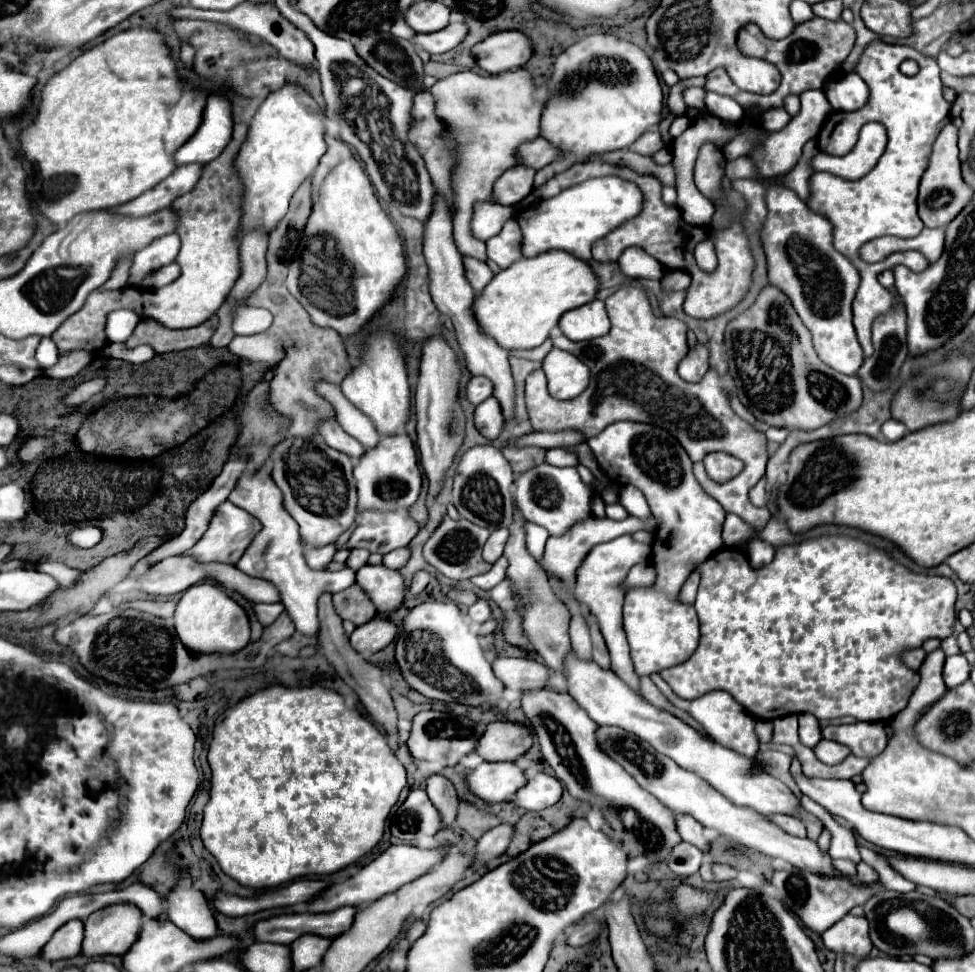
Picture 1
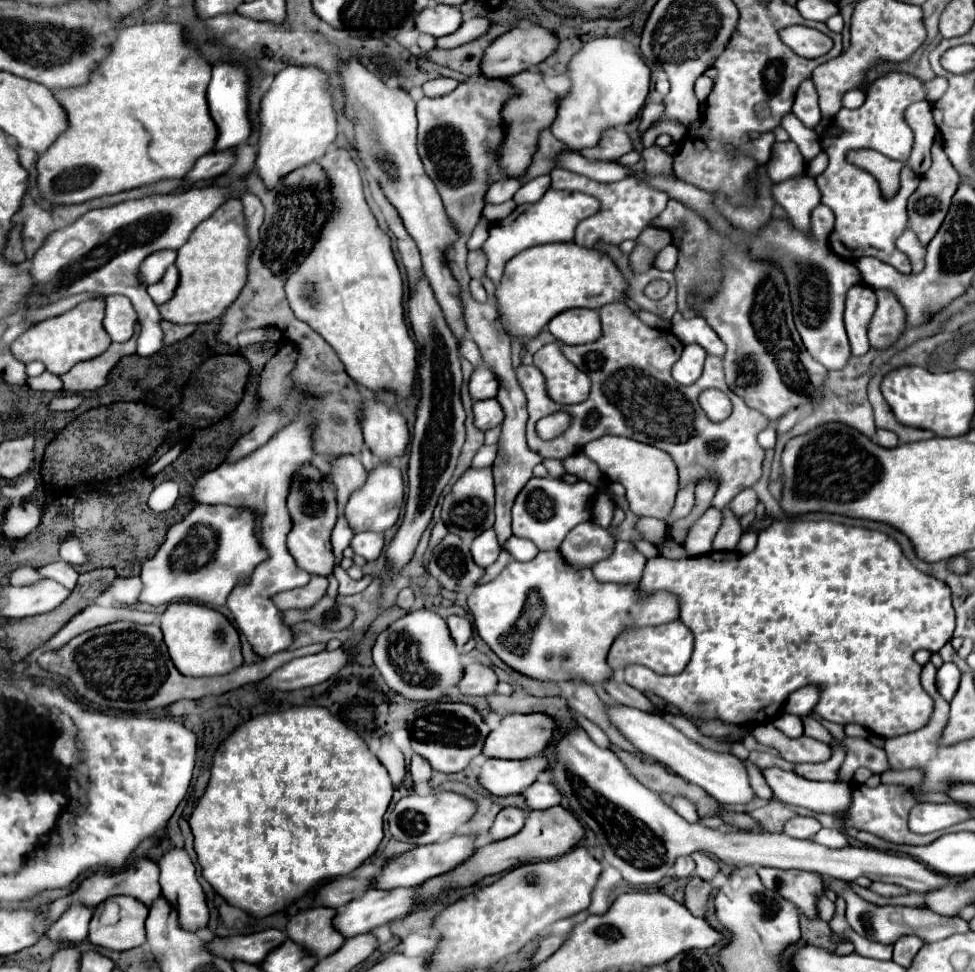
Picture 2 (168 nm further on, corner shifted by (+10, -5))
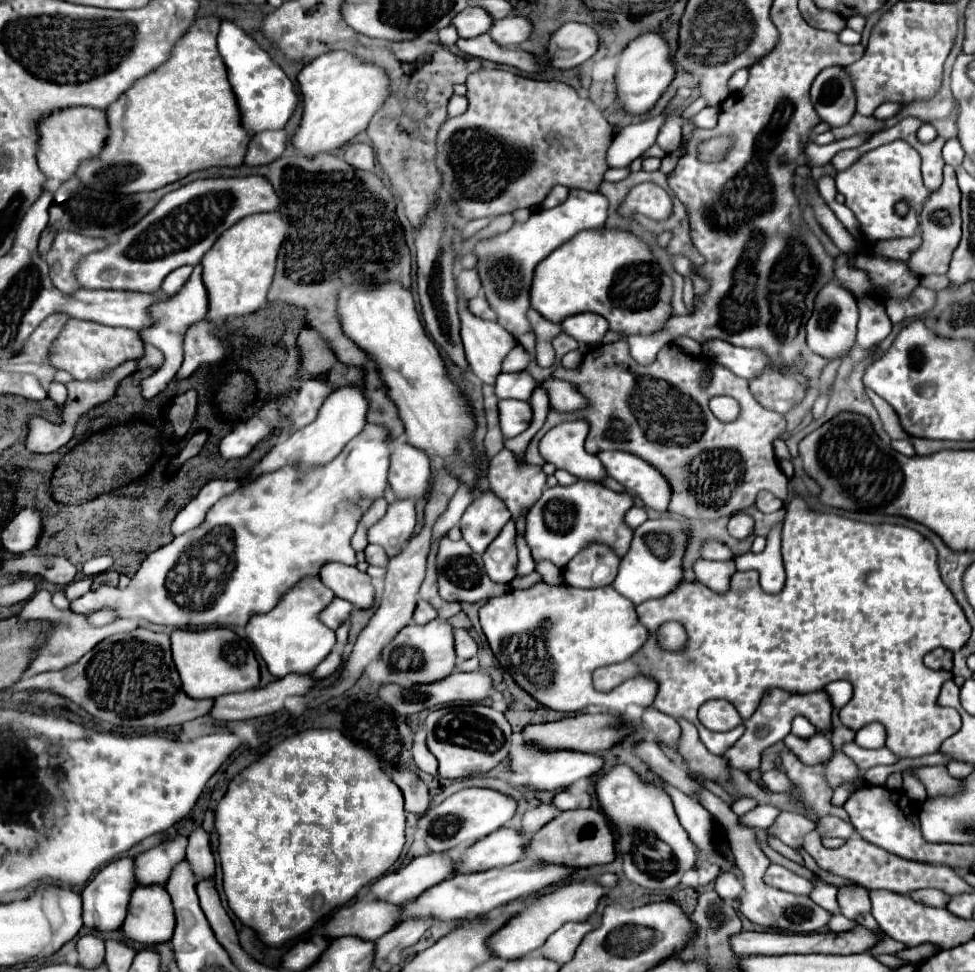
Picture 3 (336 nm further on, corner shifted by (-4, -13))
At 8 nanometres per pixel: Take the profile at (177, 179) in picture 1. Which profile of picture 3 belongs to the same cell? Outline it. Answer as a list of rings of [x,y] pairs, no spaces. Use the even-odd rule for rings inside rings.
[[[286,129],[256,133],[248,145],[248,153],[246,153],[244,163],[246,165],[270,163],[276,157],[280,157],[284,153],[284,149],[286,149]]]

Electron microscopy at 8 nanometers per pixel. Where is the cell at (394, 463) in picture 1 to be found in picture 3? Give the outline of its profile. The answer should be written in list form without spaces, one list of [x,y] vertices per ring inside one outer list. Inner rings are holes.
[[[396,501],[388,507],[386,515],[370,527],[368,543],[376,543],[386,549],[388,557],[394,557],[402,551],[406,541],[414,535],[416,511],[412,501]]]

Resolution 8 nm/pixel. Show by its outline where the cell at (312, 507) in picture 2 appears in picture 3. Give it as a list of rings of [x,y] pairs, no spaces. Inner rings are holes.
[[[328,563],[320,571],[322,583],[328,585],[336,597],[342,597],[358,609],[370,609],[374,605],[374,587],[368,573],[342,563]]]

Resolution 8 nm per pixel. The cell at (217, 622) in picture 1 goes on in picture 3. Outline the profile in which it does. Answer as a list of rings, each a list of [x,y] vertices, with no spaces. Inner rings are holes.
[[[176,629],[170,635],[172,659],[182,679],[182,689],[192,699],[214,699],[226,693],[240,693],[254,689],[260,679],[258,661],[252,645],[238,637],[230,629],[208,629],[208,631],[182,631]]]

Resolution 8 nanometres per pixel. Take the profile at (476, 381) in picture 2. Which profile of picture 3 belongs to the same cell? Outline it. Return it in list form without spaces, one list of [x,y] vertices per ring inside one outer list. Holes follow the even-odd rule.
[[[528,371],[500,373],[498,381],[496,381],[496,395],[498,395],[498,399],[522,399],[522,401],[528,401],[536,387],[538,387],[538,383]]]

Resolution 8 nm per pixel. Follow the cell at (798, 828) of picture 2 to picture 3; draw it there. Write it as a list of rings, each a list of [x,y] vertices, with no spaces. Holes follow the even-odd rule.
[[[822,817],[820,823],[816,825],[820,837],[840,837],[840,839],[850,839],[854,833],[854,827],[846,823],[840,817]]]

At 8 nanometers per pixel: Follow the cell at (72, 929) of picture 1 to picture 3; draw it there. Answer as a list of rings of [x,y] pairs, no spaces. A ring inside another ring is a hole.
[[[122,857],[112,861],[104,869],[96,873],[96,877],[84,887],[82,901],[84,901],[84,925],[90,929],[98,929],[102,933],[118,929],[126,919],[126,907],[130,903],[132,891],[138,887],[134,879],[134,857]]]

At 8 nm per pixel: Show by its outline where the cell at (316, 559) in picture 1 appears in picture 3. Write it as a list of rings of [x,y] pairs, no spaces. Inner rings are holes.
[[[336,597],[336,599],[334,599],[334,601],[320,613],[320,619],[322,619],[324,625],[328,625],[330,629],[336,631],[336,629],[350,617],[352,609],[354,609],[352,603],[348,603],[348,601]]]

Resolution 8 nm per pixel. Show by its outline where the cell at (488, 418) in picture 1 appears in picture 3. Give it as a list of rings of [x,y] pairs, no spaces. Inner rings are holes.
[[[504,399],[500,401],[500,427],[504,437],[516,437],[528,429],[532,421],[532,407],[528,401]]]

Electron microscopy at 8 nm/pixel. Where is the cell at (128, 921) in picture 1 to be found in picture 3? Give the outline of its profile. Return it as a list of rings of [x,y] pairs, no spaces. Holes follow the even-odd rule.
[[[164,885],[138,887],[132,893],[126,921],[122,925],[126,939],[142,945],[156,945],[174,935],[174,907]]]

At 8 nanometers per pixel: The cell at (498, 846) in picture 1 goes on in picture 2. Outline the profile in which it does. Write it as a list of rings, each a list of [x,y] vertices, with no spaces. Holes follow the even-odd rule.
[[[504,807],[498,815],[494,825],[490,827],[490,841],[500,841],[516,835],[524,827],[524,811],[518,807]]]

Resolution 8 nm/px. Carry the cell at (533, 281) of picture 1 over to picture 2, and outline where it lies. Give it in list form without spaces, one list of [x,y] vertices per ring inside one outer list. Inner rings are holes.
[[[552,243],[524,249],[510,259],[494,297],[504,331],[512,339],[524,341],[536,337],[556,313],[574,307],[598,309],[600,305],[622,301],[626,289],[628,285],[610,257],[594,249],[578,247],[576,243]]]

